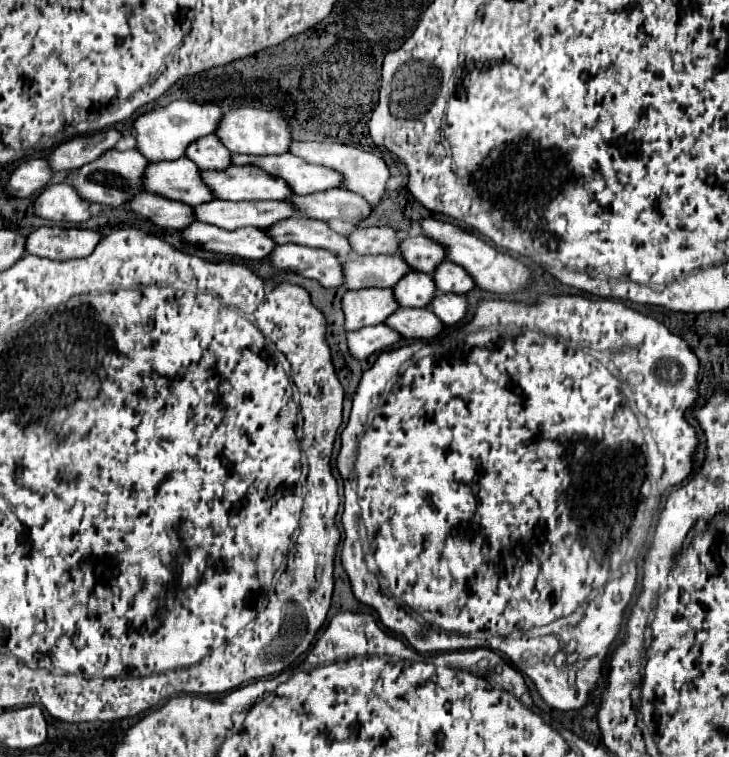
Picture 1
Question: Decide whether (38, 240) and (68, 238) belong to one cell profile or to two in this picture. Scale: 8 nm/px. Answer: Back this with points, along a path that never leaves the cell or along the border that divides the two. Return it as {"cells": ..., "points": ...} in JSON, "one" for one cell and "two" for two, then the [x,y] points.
{"cells":"one","points":[[53,244]]}

